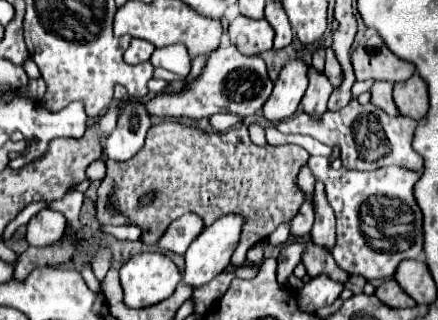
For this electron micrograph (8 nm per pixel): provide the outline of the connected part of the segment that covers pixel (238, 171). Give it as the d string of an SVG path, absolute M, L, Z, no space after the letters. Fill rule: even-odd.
M160 123L150 127L142 151L128 161L106 161L106 177L98 187L96 197L96 219L100 225L138 225L144 233L140 241L146 245L156 245L162 233L166 233L168 225L186 213L196 213L202 217L204 227L210 227L214 219L224 215L240 215L244 217L240 243L232 255L230 265L240 267L246 263L246 251L276 231L276 227L284 221L290 221L300 205L304 203L302 193L294 187L294 175L306 163L310 153L298 145L264 145L256 147L250 137L248 129L234 127L226 133L204 133L198 129L182 127L180 123ZM152 195L152 199L144 205L142 199Z

